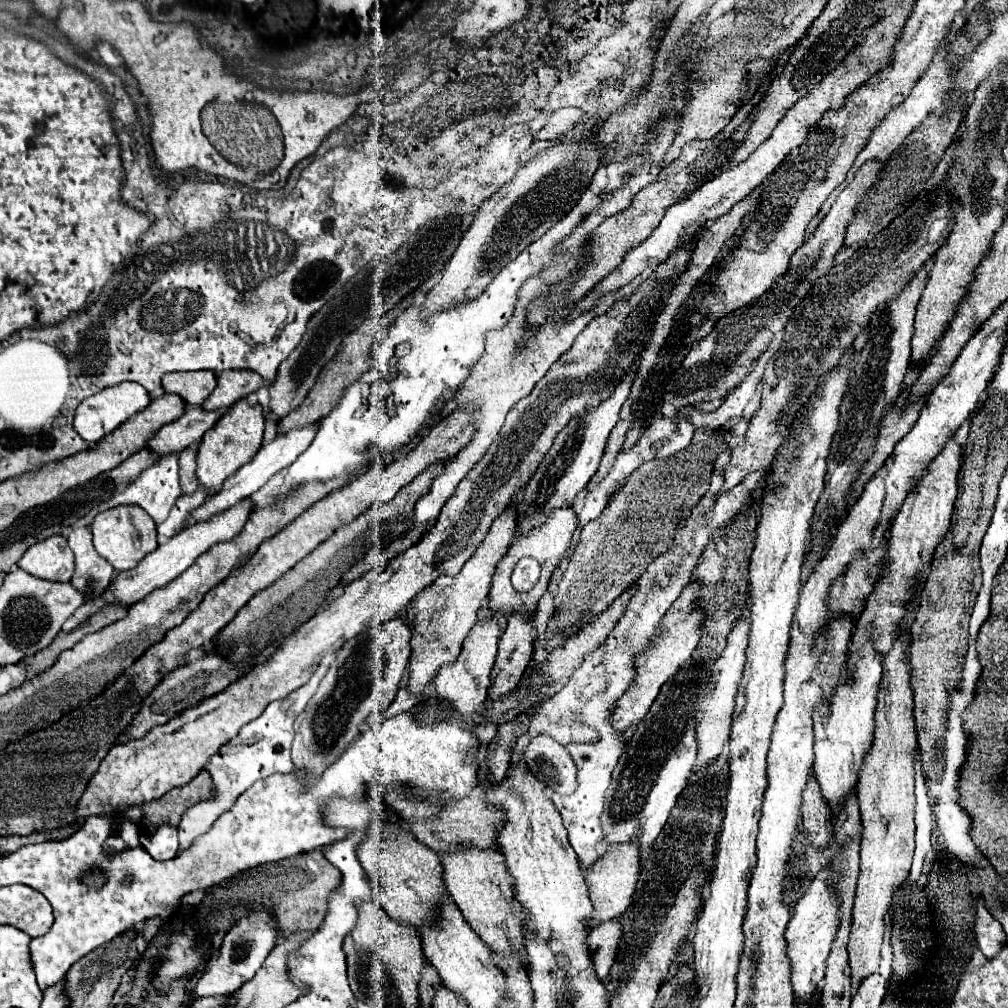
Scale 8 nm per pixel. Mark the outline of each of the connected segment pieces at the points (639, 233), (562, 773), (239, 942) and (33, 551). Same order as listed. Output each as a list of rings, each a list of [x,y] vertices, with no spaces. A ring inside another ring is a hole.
[[[717,134],[711,140],[699,140],[699,144],[687,144],[687,148],[683,148],[681,156],[677,160],[673,160],[667,168],[661,170],[657,182],[649,184],[633,198],[633,202],[627,210],[623,210],[611,218],[605,218],[591,236],[591,244],[593,244],[591,264],[585,268],[585,272],[579,276],[579,280],[573,282],[573,288],[569,290],[569,294],[561,296],[561,298],[536,296],[531,300],[527,306],[527,314],[529,314],[531,324],[535,324],[535,326],[545,324],[545,320],[547,320],[545,308],[561,306],[561,302],[563,304],[567,300],[581,300],[591,290],[591,286],[599,284],[599,280],[603,280],[607,274],[611,274],[623,262],[623,252],[629,252],[631,248],[635,248],[635,244],[641,244],[643,240],[647,240],[647,236],[651,236],[651,232],[659,226],[663,212],[667,212],[667,208],[671,204],[685,200],[687,194],[691,194],[697,188],[697,184],[707,178],[709,172],[717,170],[719,164],[723,164],[723,160],[727,160],[727,156],[731,156],[731,150],[725,148],[727,144],[737,144],[737,142],[733,142],[731,136]]]
[[[549,736],[533,738],[525,752],[523,760],[531,774],[539,778],[551,792],[571,794],[577,790],[577,768],[569,752]]]
[[[259,908],[259,912],[251,912],[251,916],[243,916],[243,920],[235,928],[231,928],[231,932],[227,932],[227,936],[223,938],[223,948],[219,948],[215,958],[211,958],[203,976],[197,978],[191,996],[219,996],[239,990],[263,966],[263,960],[277,946],[277,940],[279,932],[271,928],[271,916],[267,916],[263,908]]]
[[[51,536],[33,544],[19,560],[19,568],[41,580],[69,582],[73,576],[73,552],[65,536]]]

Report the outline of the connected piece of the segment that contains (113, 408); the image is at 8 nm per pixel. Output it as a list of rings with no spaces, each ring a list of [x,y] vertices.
[[[121,382],[113,388],[105,388],[101,392],[97,392],[95,396],[83,400],[83,404],[79,404],[77,412],[75,412],[75,430],[79,432],[79,436],[83,436],[85,442],[93,444],[103,440],[103,436],[111,434],[115,428],[119,428],[119,424],[125,424],[131,416],[143,412],[143,408],[147,408],[151,404],[151,398],[147,396],[147,390],[141,384],[135,382]]]

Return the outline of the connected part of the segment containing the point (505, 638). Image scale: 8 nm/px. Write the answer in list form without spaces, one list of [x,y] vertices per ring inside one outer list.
[[[513,614],[507,620],[507,628],[499,640],[499,652],[491,670],[489,700],[501,700],[509,696],[521,682],[533,654],[531,620],[521,620]]]

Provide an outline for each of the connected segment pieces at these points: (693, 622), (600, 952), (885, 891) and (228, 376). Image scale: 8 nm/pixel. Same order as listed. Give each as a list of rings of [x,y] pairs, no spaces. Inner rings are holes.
[[[691,580],[681,596],[673,602],[673,606],[669,608],[667,616],[663,618],[663,626],[665,632],[657,638],[657,642],[641,656],[637,656],[637,668],[639,668],[639,676],[635,680],[635,684],[623,694],[619,706],[613,710],[611,714],[611,722],[617,730],[629,730],[631,726],[635,726],[651,708],[655,696],[659,694],[659,688],[663,682],[667,682],[693,654],[693,650],[699,644],[699,624],[703,624],[703,612],[695,612],[691,608],[691,604],[695,602],[695,592],[699,592],[699,582]]]
[[[623,918],[599,924],[589,932],[587,944],[593,952],[595,970],[601,980],[605,980],[607,972],[611,970],[611,964],[615,960],[615,948],[619,946],[619,936],[623,936]]]
[[[909,616],[901,622],[901,636],[893,650],[883,658],[883,678],[879,684],[879,704],[875,712],[875,740],[871,752],[865,758],[865,766],[859,774],[857,800],[861,808],[863,836],[861,836],[861,872],[857,880],[857,894],[851,914],[851,936],[847,944],[851,984],[859,986],[871,972],[877,972],[881,960],[881,946],[885,938],[885,914],[891,908],[893,894],[907,880],[913,860],[913,752],[917,750],[917,734],[913,720],[913,692],[911,692],[911,668],[905,654],[905,626]]]
[[[247,370],[221,372],[217,380],[217,388],[211,392],[203,408],[205,410],[231,408],[237,400],[259,390],[261,386],[263,386],[263,378],[257,372],[247,372]]]

